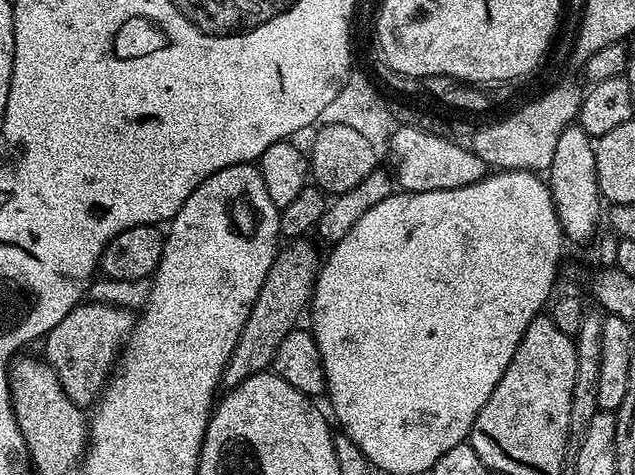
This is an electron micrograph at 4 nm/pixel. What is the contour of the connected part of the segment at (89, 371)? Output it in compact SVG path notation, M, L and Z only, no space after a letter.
M84 301L66 313L66 317L62 317L62 321L58 321L58 325L43 336L43 358L54 369L66 397L70 397L77 407L87 408L103 392L104 384L117 362L118 352L132 334L134 319L128 315L131 314L123 307Z

